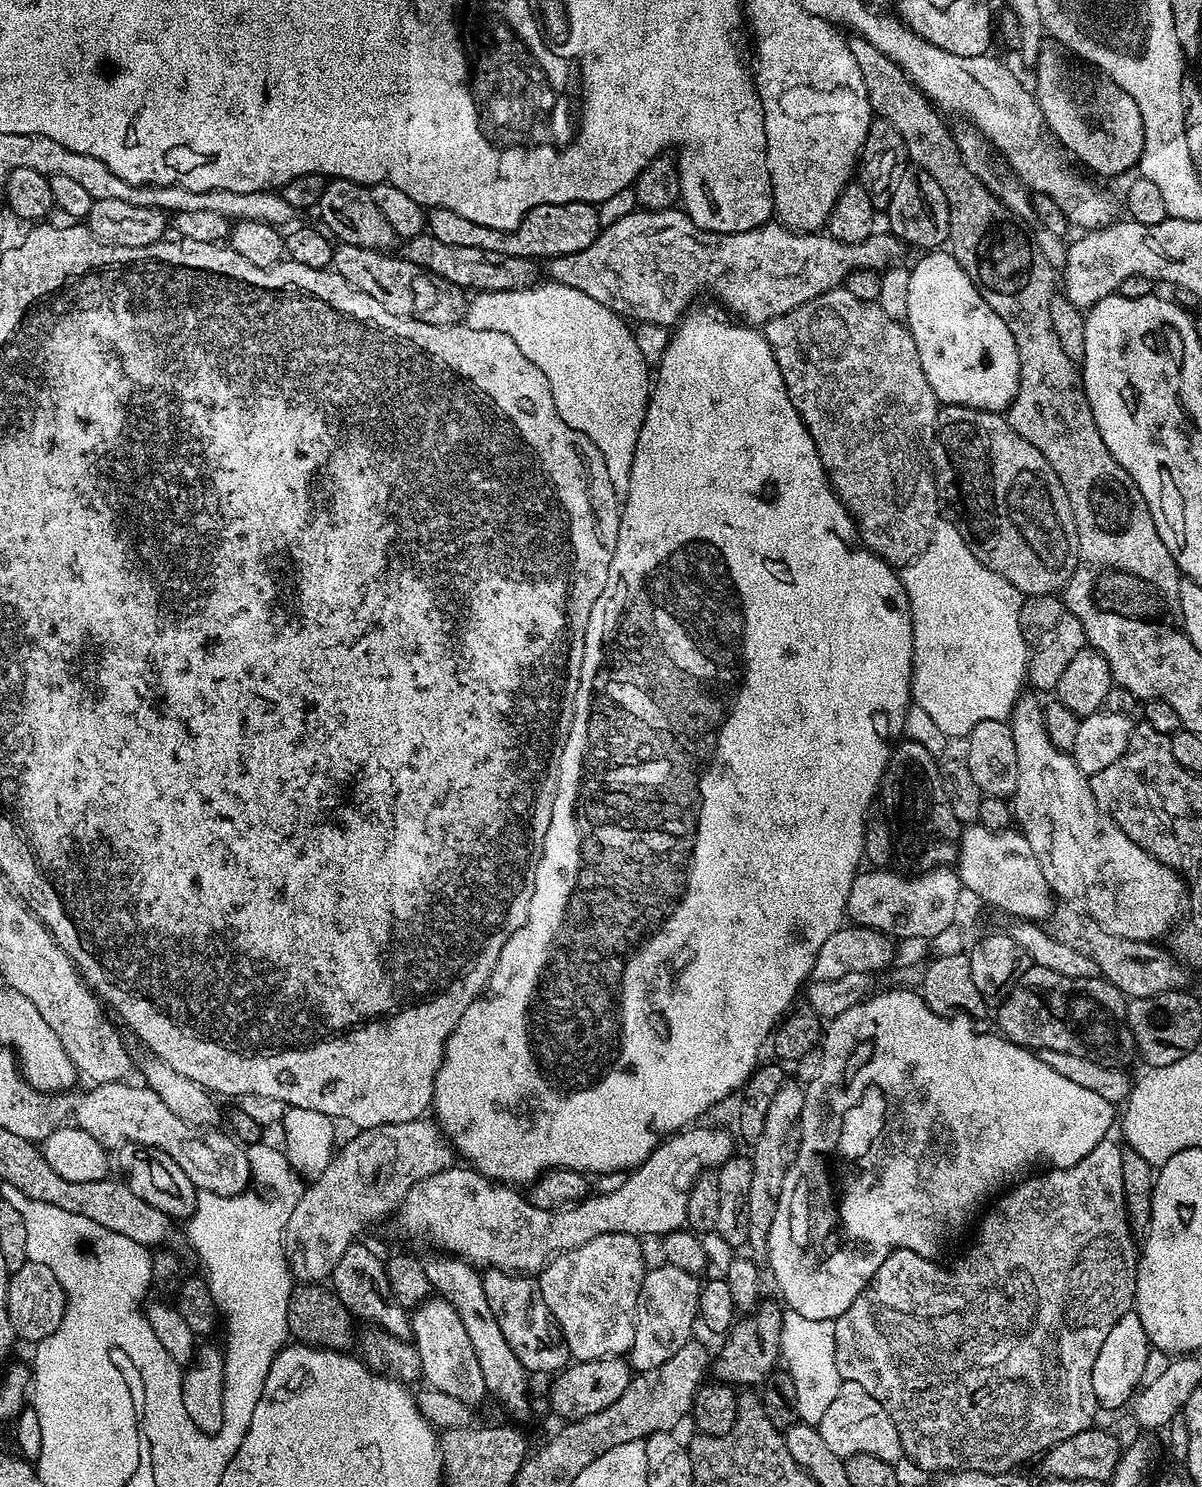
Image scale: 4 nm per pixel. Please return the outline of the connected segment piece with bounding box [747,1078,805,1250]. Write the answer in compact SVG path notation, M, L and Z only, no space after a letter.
M792 1078L785 1079L784 1084L774 1094L766 1114L766 1126L762 1126L762 1134L751 1145L750 1159L754 1166L754 1182L750 1186L750 1230L747 1247L767 1249L770 1222L774 1222L774 1210L778 1210L778 1198L782 1194L782 1186L786 1174L792 1164L797 1163L799 1143L796 1131L803 1113L805 1085L795 1084Z

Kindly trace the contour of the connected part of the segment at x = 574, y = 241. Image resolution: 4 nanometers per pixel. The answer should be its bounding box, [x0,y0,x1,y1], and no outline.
[426,202,601,262]

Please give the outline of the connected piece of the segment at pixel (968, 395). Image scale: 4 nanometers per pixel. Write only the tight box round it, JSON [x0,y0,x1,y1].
[906,250,1018,413]

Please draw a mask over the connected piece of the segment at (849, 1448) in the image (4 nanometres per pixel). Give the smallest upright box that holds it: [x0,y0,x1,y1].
[818,1380,905,1465]

